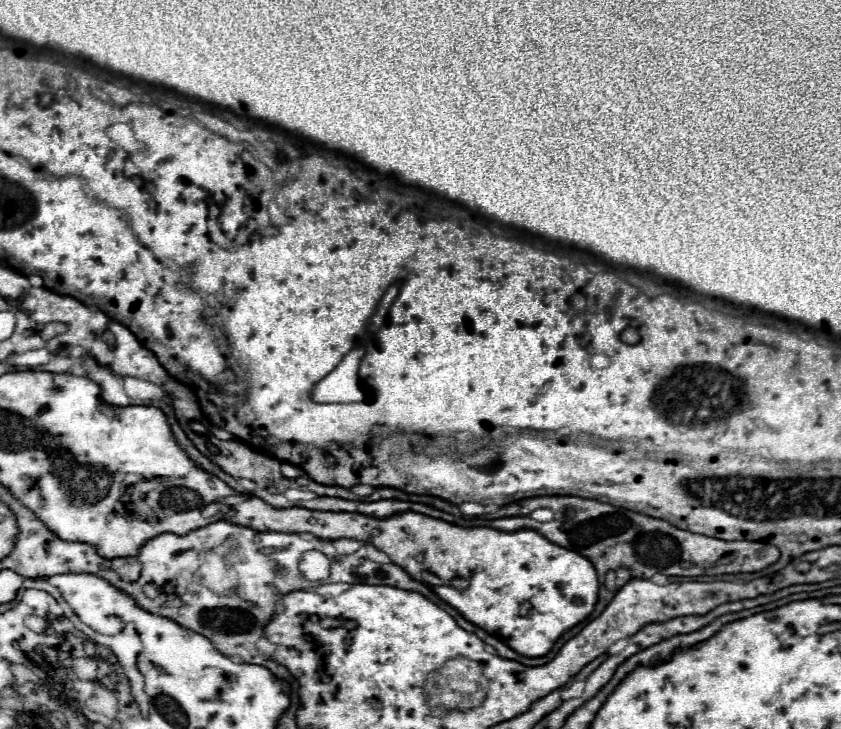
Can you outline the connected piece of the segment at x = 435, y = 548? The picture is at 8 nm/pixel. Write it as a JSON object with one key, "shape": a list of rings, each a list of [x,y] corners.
{"shape":[[[248,496],[242,500],[242,526],[248,526],[258,532],[310,532],[322,540],[340,540],[354,538],[362,542],[370,542],[378,550],[386,552],[394,564],[404,568],[412,578],[422,580],[424,572],[438,576],[440,580],[462,578],[468,584],[462,586],[460,596],[462,602],[452,604],[462,606],[460,614],[472,624],[480,626],[486,632],[494,632],[498,638],[508,640],[510,648],[522,656],[544,656],[550,652],[554,642],[572,626],[582,622],[598,600],[598,578],[594,566],[580,554],[566,550],[562,546],[552,544],[542,534],[534,530],[518,530],[518,532],[500,532],[492,528],[460,528],[448,524],[444,520],[436,520],[418,512],[400,512],[388,518],[374,518],[366,514],[348,514],[348,512],[314,512],[306,508],[274,508],[262,498]]]}

